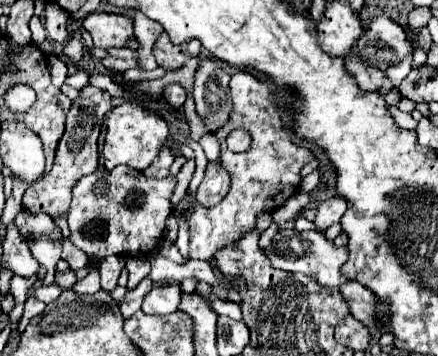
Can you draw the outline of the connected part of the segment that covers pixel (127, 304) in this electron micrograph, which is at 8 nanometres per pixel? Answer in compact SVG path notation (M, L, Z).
M148 275L148 277L144 277L144 279L140 281L140 285L138 285L136 289L132 289L132 291L126 293L126 297L120 301L120 313L122 313L124 319L130 317L132 313L136 313L136 311L140 309L142 299L144 299L144 293L148 293L152 285L154 285L154 283L152 283L152 279L150 279L150 275Z

